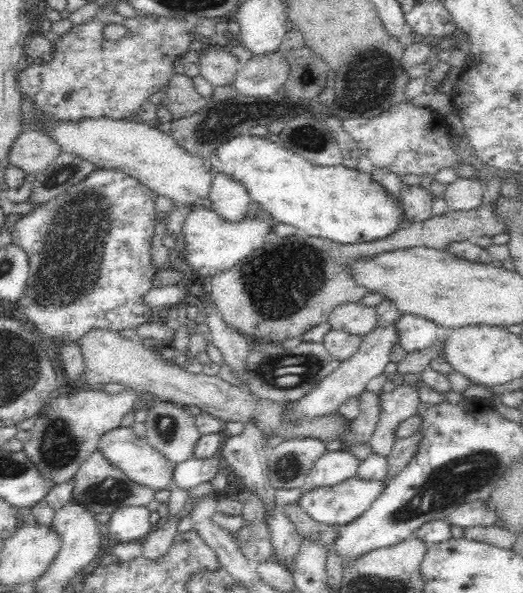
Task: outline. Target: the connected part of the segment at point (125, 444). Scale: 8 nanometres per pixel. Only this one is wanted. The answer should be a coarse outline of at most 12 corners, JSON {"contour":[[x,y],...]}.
{"contour":[[131,428],[102,436],[99,452],[152,491],[174,488],[175,466]]}

